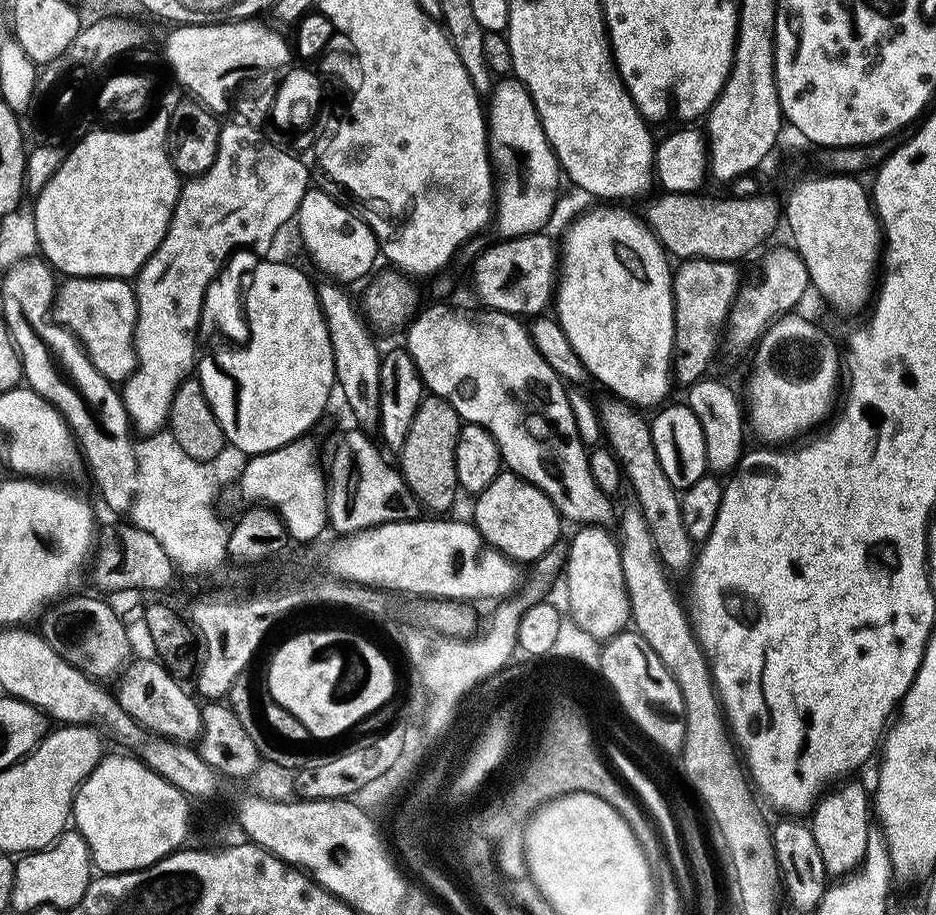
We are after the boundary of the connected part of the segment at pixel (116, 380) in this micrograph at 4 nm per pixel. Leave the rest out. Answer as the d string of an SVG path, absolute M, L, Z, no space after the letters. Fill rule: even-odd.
M68 278L56 293L54 318L80 340L90 362L110 383L123 386L136 373L138 302L135 287L127 280Z

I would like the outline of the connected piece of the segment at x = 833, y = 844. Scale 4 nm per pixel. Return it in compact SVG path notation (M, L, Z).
M852 782L841 783L821 796L810 816L814 842L818 842L822 862L826 862L826 870L832 878L848 877L859 869L867 852L870 833L874 831L874 804L869 789L867 792L860 784L848 783Z

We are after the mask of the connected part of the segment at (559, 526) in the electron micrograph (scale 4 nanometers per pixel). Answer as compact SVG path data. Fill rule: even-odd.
M504 470L497 480L490 482L485 492L475 497L476 517L474 523L482 538L494 550L517 565L535 565L547 552L561 543L560 531L566 528L560 511L530 482L513 472Z

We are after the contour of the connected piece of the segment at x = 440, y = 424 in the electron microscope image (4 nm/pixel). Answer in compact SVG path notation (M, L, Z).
M425 395L418 407L414 424L406 437L404 449L398 453L398 471L412 491L417 505L428 514L448 514L456 504L456 492L461 491L458 482L458 438L462 421L458 410L450 406L441 396Z

